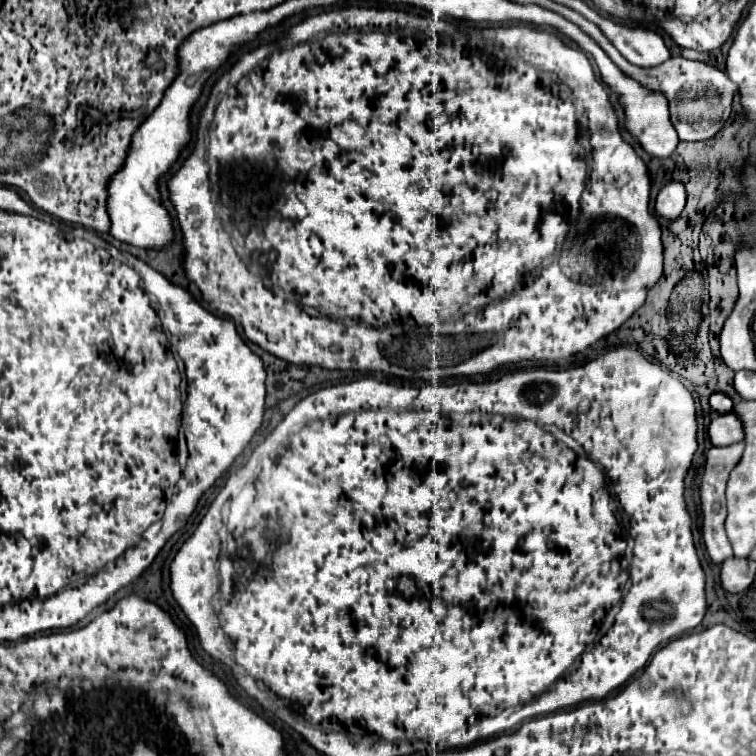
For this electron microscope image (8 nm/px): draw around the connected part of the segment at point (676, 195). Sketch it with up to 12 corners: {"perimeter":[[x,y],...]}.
{"perimeter":[[683,184],[663,186],[655,202],[661,218],[677,220],[683,212]]}

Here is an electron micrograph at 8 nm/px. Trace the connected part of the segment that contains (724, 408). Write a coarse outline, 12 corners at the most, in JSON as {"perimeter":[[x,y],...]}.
{"perimeter":[[715,392],[709,404],[715,412],[731,412],[733,400]]}

